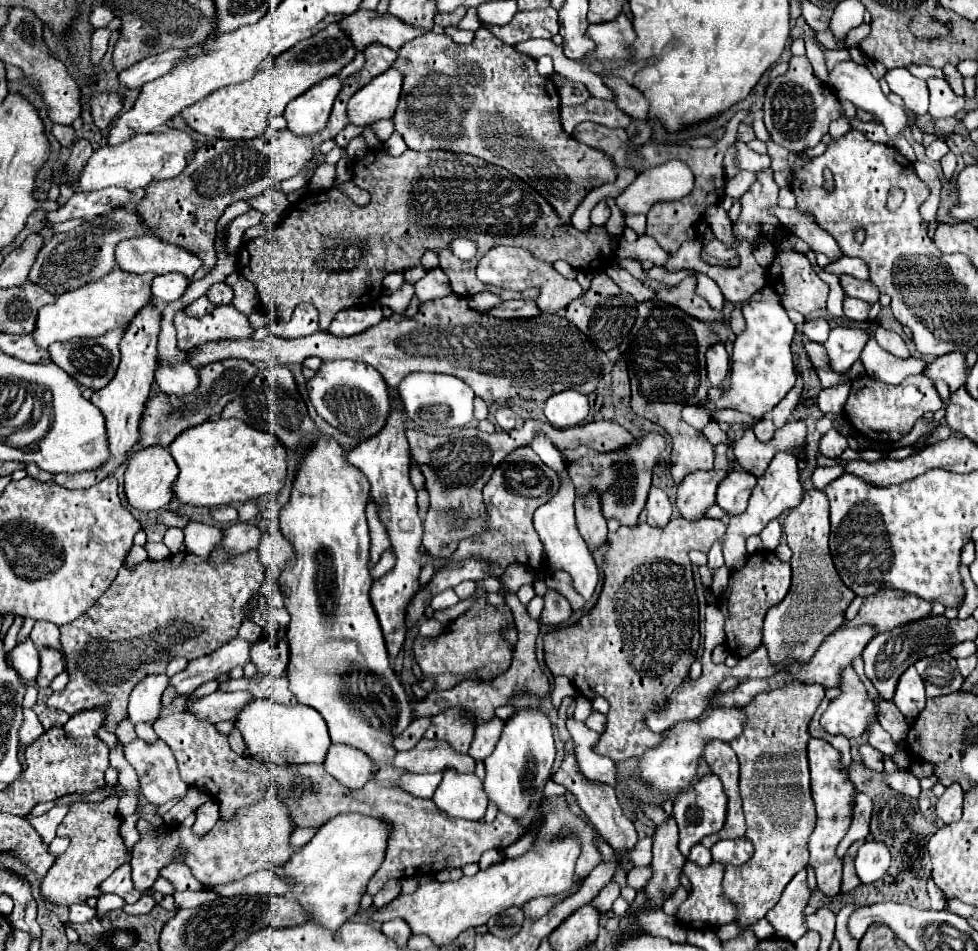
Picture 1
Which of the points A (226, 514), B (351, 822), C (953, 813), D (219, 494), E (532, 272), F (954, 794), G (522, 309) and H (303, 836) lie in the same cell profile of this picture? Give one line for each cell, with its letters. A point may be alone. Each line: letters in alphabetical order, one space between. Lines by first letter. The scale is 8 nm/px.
A
B
C F
D
E
G
H

